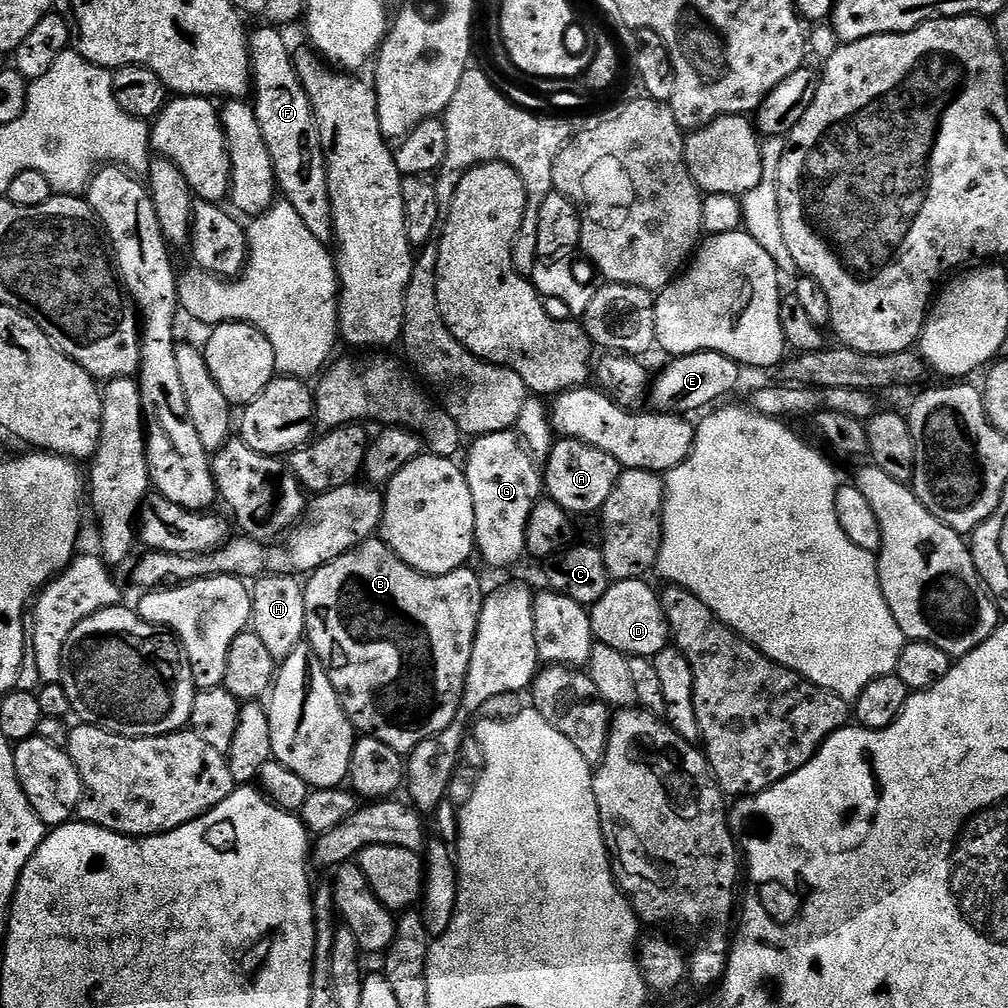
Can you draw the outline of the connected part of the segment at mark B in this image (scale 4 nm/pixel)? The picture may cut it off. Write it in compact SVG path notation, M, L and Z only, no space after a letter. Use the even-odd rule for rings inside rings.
M383 539L363 540L356 548L346 554L334 558L328 564L317 568L307 577L304 584L304 601L306 602L306 633L307 643L311 644L318 658L328 672L330 682L342 702L344 712L357 733L378 738L378 742L386 742L386 746L394 746L401 754L407 754L418 746L418 742L426 742L438 730L446 730L454 722L455 714L460 710L460 699L463 687L466 686L467 672L470 670L471 650L475 642L476 624L479 622L480 608L484 604L485 593L480 593L480 580L465 566L445 576L428 576L402 562L389 550Z

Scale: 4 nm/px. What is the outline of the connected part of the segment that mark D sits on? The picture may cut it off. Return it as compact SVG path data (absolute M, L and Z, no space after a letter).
M647 579L618 580L609 583L606 594L591 605L592 635L595 643L614 646L623 656L654 657L669 647L668 619L660 605L657 589L648 585Z

